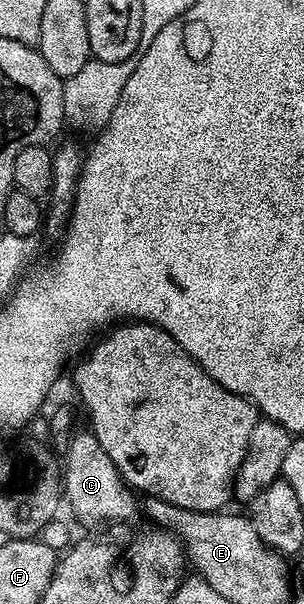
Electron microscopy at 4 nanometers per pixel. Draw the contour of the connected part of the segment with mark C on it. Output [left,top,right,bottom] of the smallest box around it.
[61,427,137,521]

